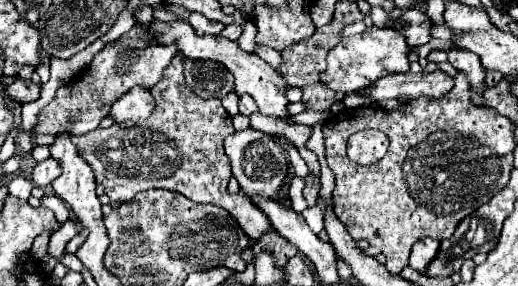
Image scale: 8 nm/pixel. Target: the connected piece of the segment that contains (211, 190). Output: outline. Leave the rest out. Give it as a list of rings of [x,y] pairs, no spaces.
[[[176,52],[176,58],[172,58],[162,80],[150,90],[150,94],[156,106],[148,120],[112,124],[108,128],[96,128],[92,132],[72,136],[80,156],[92,166],[96,182],[106,188],[108,198],[122,204],[150,188],[174,190],[192,202],[216,204],[228,210],[250,238],[260,238],[260,234],[270,226],[266,214],[252,204],[246,194],[230,194],[226,190],[232,168],[228,166],[228,156],[224,152],[224,138],[232,134],[234,128],[222,102],[218,98],[202,100],[188,90],[184,84],[184,56],[180,52]]]

